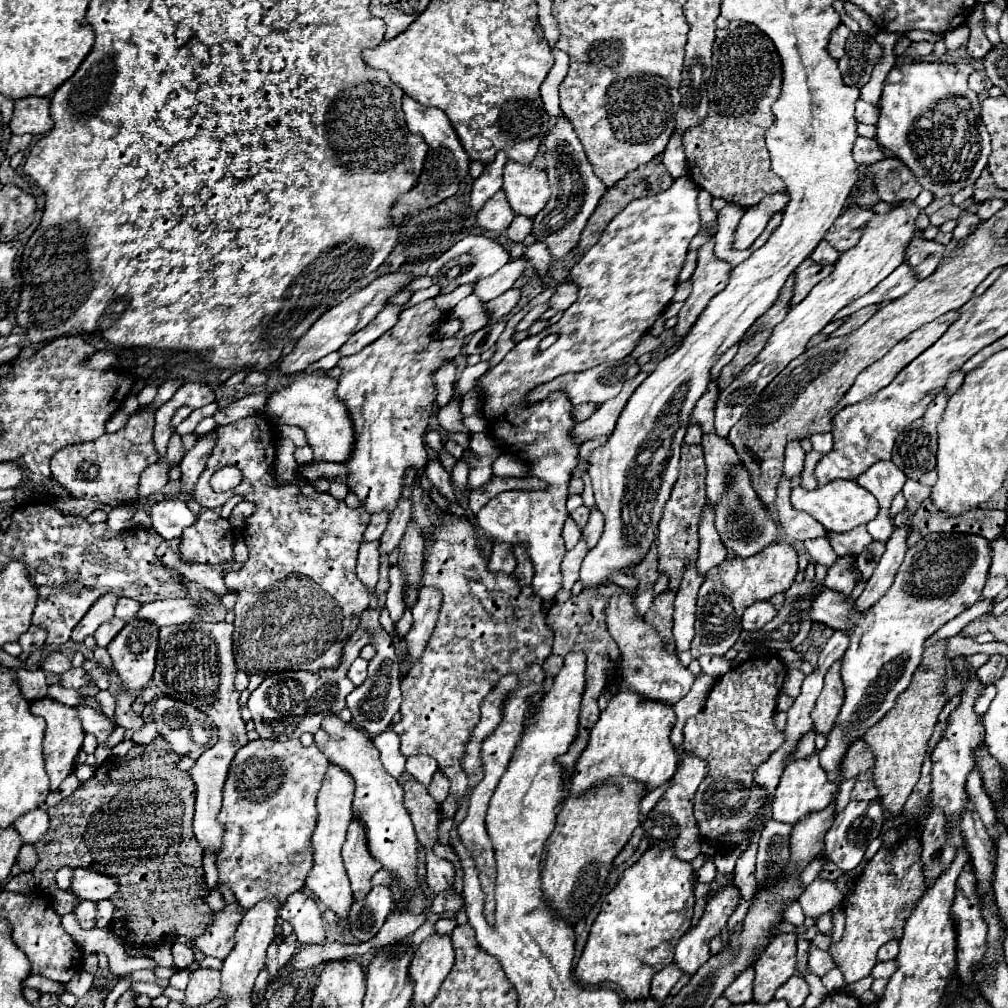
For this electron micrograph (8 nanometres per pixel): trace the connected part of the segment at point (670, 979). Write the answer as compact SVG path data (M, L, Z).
M671 963L665 969L661 969L659 973L655 973L655 977L651 979L651 995L657 1001L665 1001L669 997L669 991L673 989L673 985L679 981L683 973Z

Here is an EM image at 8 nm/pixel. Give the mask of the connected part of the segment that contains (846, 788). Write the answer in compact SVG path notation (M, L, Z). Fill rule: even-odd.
M852 777L849 781L845 781L843 785L841 785L841 791L839 791L839 805L837 805L837 811L841 811L845 805L847 805L847 801L849 801L849 793L851 793L851 787L853 787L853 783L855 783L856 777Z

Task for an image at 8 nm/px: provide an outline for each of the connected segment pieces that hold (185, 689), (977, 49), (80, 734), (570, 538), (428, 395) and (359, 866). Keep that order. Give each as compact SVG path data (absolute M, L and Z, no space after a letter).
M193 621L183 625L167 625L161 627L159 633L159 653L153 681L161 689L165 697L175 701L185 701L197 707L201 713L207 713L219 729L219 741L207 753L203 753L195 767L189 769L189 775L197 787L195 801L195 819L193 831L195 839L203 847L203 851L213 851L215 857L221 851L221 837L225 827L217 821L221 811L221 793L227 779L229 765L235 753L247 745L247 729L245 721L239 713L239 691L235 689L235 655L233 655L233 625L229 623L205 623Z
M979 3L979 7L977 9L973 9L973 13L971 13L971 17L967 19L969 23L971 23L971 27L969 27L969 31L971 31L971 35L969 35L969 41L967 41L967 53L977 61L977 59L983 59L987 53L989 53L989 49L993 47L991 45L991 41L985 37L985 33L983 33L983 25L981 25L981 17L983 17L983 3Z
M39 699L39 701L33 701L31 703L31 711L45 717L47 721L47 729L45 729L45 771L49 775L49 783L51 783L51 789L57 789L61 785L61 781L73 773L73 767L75 767L75 757L81 749L81 741L85 737L85 731L83 731L83 725L81 725L81 719L77 715L77 709L75 707L67 707L55 699Z
M567 519L565 527L563 527L563 539L565 539L565 547L567 547L567 549L573 549L573 547L577 545L577 537L581 537L581 529L579 529L575 523L571 523L571 521Z
M427 299L417 305L405 305L399 313L399 321L393 329L383 333L379 339L375 339L371 345L361 349L357 355L341 357L337 367L341 369L339 375L339 387L337 397L345 401L349 415L355 425L355 449L351 459L345 463L351 471L349 475L349 489L363 501L363 509L367 513L377 513L383 509L393 511L401 491L403 491L403 477L407 467L423 469L427 465L427 449L423 445L423 433L427 429L427 421L433 413L435 403L435 381L433 373L447 361L455 359L465 345L465 339L449 337L449 339L437 339L435 331L437 325L447 317L445 311L437 309L433 299Z
M357 817L349 823L347 829L347 839L343 843L343 865L351 881L353 899L367 895L371 891L371 877L381 869L381 865L375 861L375 857L371 857L365 827Z

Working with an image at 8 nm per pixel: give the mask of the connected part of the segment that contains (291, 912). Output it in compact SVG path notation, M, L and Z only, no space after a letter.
M297 891L287 899L285 907L281 909L281 919L293 927L301 945L319 945L327 939L323 927L325 919L319 911L319 905L305 891Z

